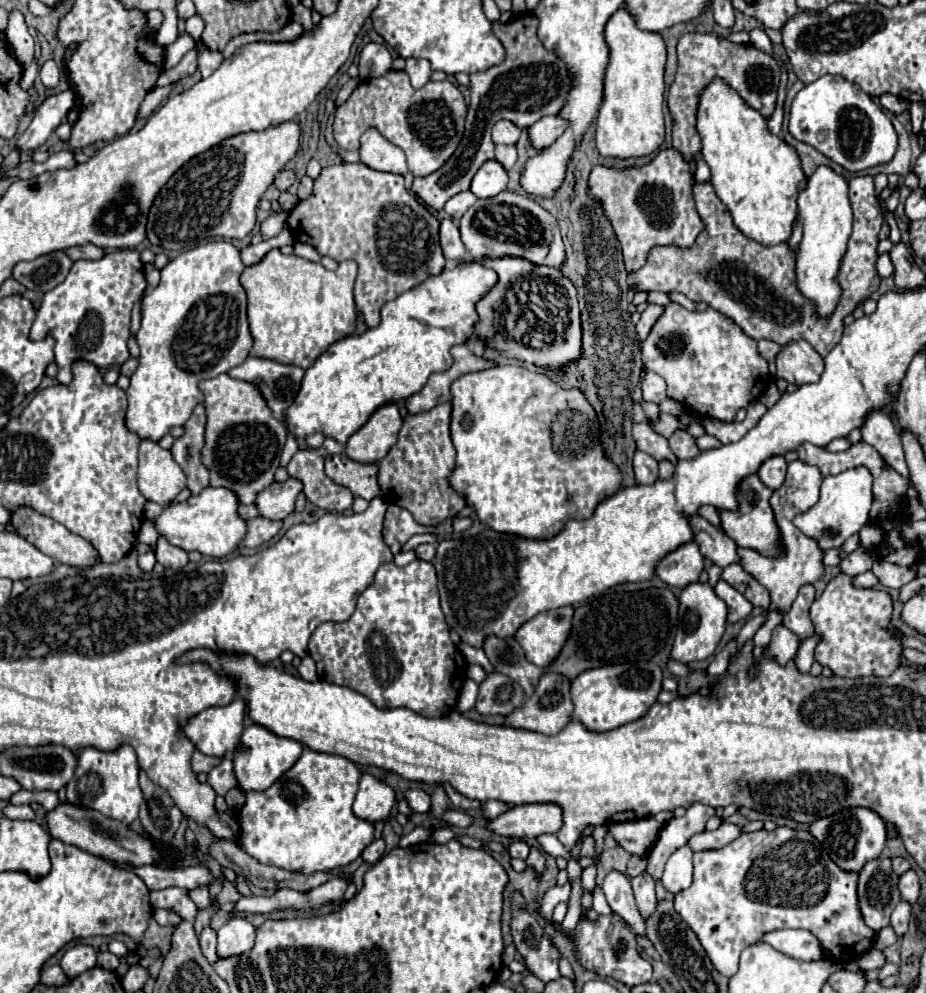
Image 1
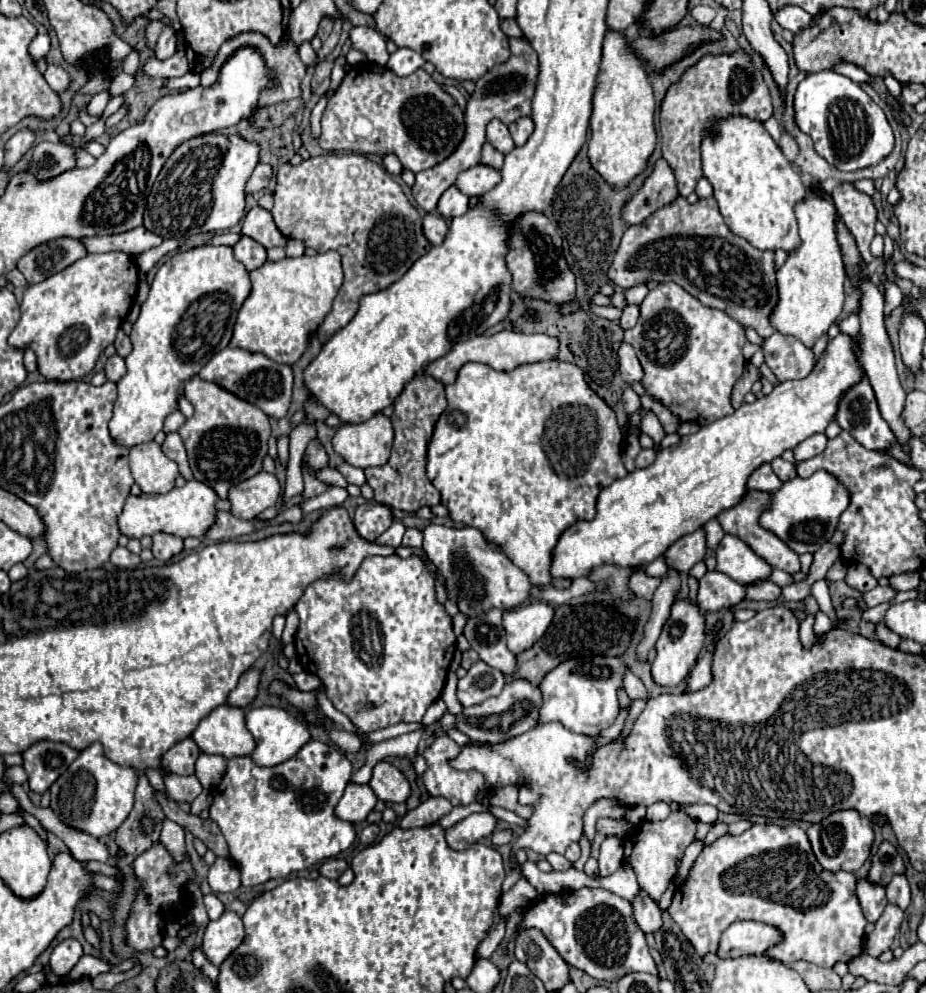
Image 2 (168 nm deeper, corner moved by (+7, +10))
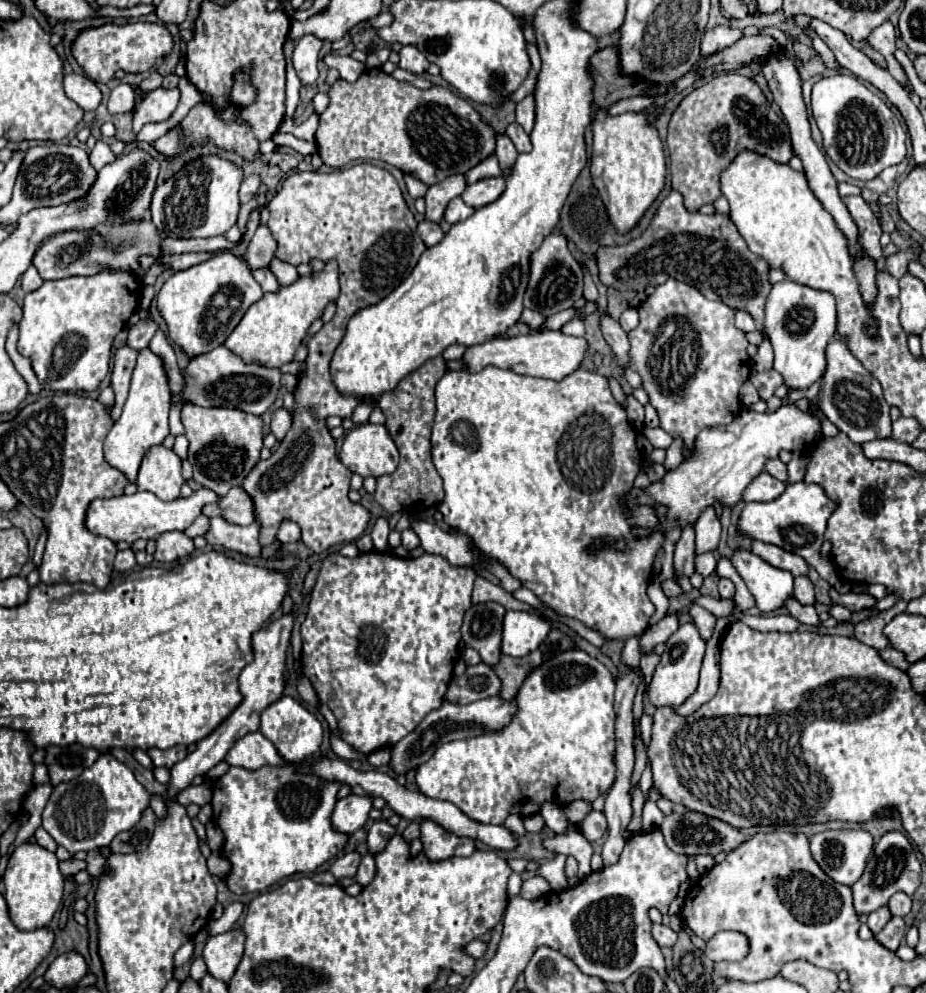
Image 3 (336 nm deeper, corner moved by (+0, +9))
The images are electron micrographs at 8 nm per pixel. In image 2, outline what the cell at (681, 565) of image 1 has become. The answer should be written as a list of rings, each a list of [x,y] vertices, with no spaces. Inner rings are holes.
[[[698,528],[692,534],[678,538],[666,552],[666,564],[678,572],[688,572],[696,562],[704,560],[706,554],[706,532]]]

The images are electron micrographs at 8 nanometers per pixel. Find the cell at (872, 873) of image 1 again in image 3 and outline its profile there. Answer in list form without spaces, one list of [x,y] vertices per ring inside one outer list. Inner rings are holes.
[[[883,905],[883,907],[879,907],[877,911],[869,913],[867,925],[869,925],[869,929],[871,929],[873,933],[879,933],[879,931],[883,929],[883,925],[885,925],[889,919],[891,919],[891,911],[889,911],[887,905]]]

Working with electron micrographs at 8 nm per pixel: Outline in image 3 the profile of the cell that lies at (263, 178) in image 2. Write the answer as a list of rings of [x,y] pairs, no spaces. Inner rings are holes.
[[[253,173],[253,175],[245,177],[243,183],[241,183],[241,189],[239,189],[239,199],[241,199],[241,203],[247,203],[249,199],[253,199],[253,197],[257,195],[259,187],[261,187],[261,177],[259,177],[259,175]]]

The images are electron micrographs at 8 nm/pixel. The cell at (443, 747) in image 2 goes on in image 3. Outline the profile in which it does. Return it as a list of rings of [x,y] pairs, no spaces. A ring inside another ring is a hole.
[[[581,649],[561,653],[543,663],[529,675],[529,679],[525,679],[515,697],[517,715],[513,717],[511,725],[505,727],[505,731],[441,745],[429,761],[419,765],[417,785],[423,795],[451,801],[467,817],[493,825],[503,825],[505,817],[511,813],[521,817],[535,815],[539,813],[543,801],[555,801],[557,805],[567,805],[575,799],[593,801],[605,793],[615,779],[613,695],[615,677],[601,661]]]

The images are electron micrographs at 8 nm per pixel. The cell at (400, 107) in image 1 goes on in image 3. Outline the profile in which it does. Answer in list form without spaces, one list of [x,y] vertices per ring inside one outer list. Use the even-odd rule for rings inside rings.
[[[365,69],[355,83],[339,79],[331,87],[329,107],[321,113],[315,143],[329,167],[341,167],[355,159],[375,159],[433,185],[445,175],[467,173],[491,155],[495,131],[463,97],[445,87],[423,91],[399,83],[381,69]]]

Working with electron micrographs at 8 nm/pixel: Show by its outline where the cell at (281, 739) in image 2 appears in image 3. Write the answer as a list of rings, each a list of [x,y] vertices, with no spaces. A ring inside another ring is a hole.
[[[281,697],[277,703],[271,703],[263,713],[261,713],[261,729],[259,729],[269,741],[273,741],[273,745],[277,747],[279,755],[287,761],[287,763],[299,763],[305,757],[313,755],[319,751],[321,739],[323,739],[323,729],[319,719],[309,713],[299,701],[295,701],[293,697]]]

